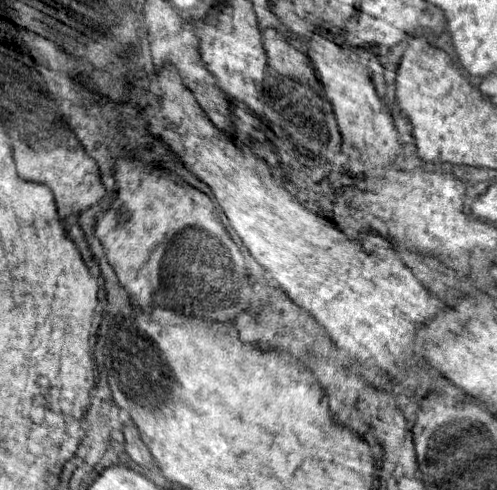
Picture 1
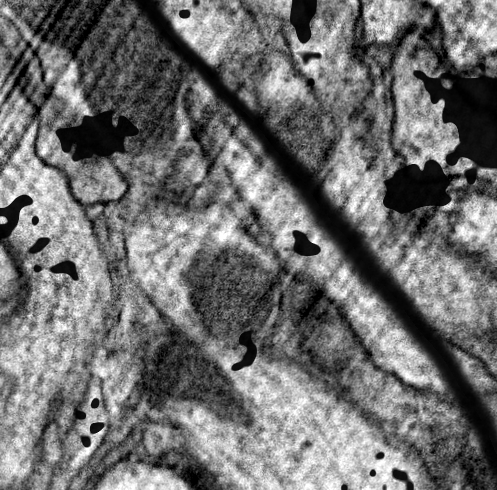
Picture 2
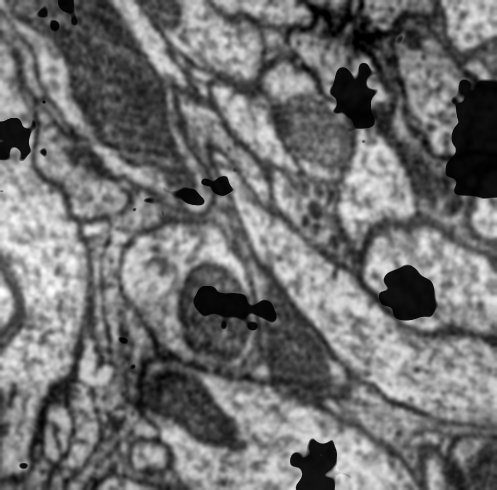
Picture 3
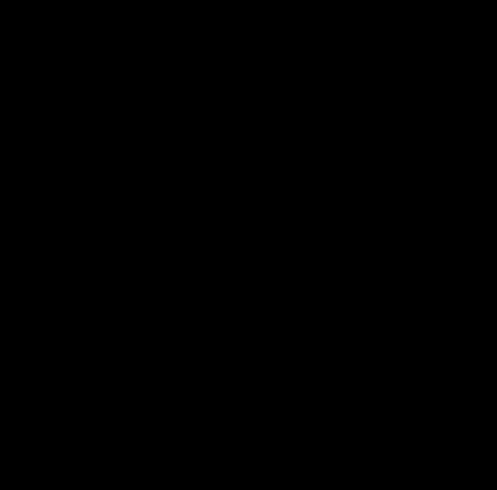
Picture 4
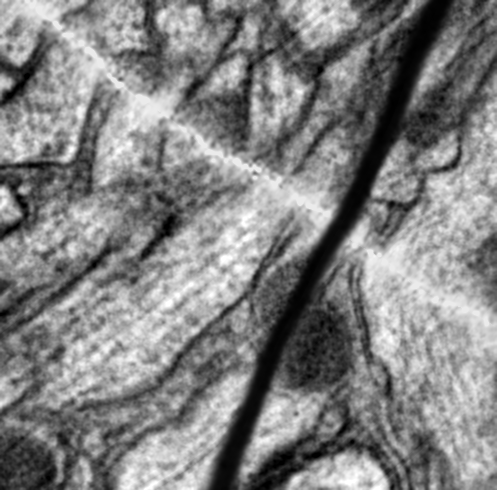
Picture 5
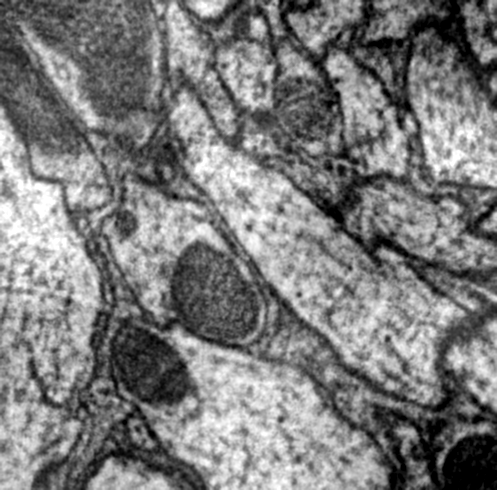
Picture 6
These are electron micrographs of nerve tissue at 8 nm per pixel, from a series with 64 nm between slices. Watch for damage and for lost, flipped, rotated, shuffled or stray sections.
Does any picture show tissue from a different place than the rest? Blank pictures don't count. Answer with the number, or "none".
none

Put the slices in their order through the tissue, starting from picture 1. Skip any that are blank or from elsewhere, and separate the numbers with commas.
1, 6, 5, 2, 3

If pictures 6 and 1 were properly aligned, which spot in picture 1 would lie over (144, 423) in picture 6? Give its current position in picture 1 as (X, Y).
(142, 439)

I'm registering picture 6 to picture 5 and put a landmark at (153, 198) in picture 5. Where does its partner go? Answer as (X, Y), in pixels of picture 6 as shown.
(352, 195)

